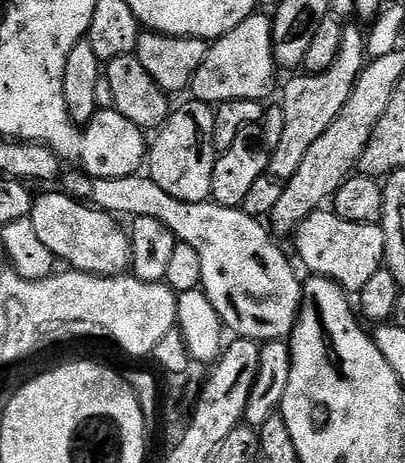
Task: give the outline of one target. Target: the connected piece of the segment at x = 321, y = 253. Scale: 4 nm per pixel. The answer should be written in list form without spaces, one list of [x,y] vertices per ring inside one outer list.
[[[320,211],[299,224],[293,234],[294,241],[308,274],[328,277],[351,295],[358,294],[365,283],[369,283],[369,278],[377,275],[385,265],[382,224],[349,223],[336,217],[334,212]]]

